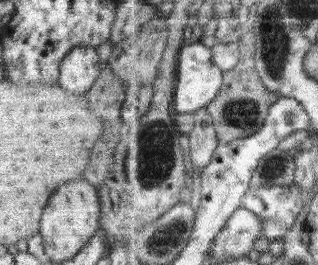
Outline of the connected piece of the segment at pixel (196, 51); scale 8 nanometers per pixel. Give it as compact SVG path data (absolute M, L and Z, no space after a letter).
M198 41L189 42L180 53L180 81L177 90L174 110L182 113L195 113L199 109L208 108L222 94L226 85L226 70L218 65L213 46Z

